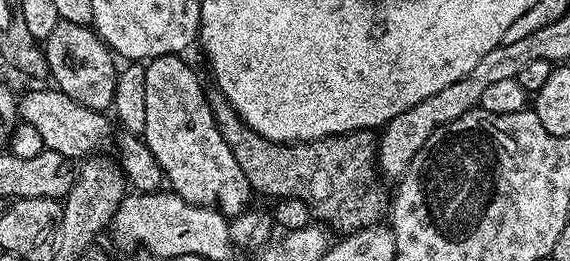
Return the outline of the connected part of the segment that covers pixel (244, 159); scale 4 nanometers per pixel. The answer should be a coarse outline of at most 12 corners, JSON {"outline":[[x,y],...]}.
{"outline":[[209,95],[254,192],[352,233],[387,215],[373,131],[272,143]]}

